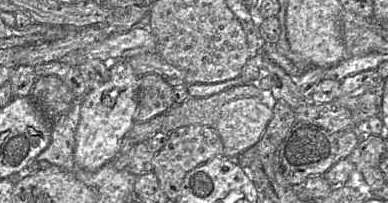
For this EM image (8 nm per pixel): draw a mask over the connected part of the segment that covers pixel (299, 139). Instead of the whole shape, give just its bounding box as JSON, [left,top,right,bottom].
[279,121,360,185]

